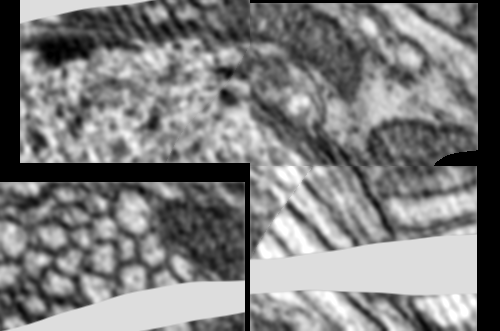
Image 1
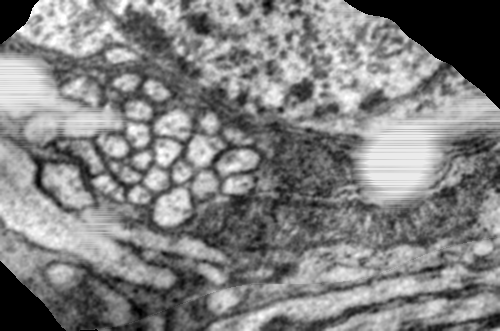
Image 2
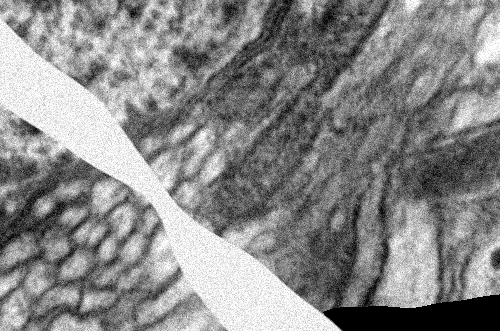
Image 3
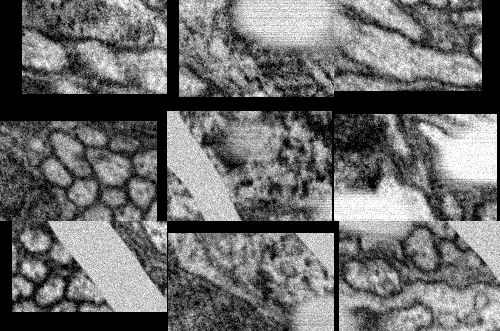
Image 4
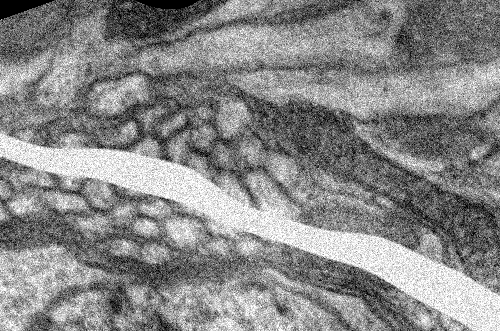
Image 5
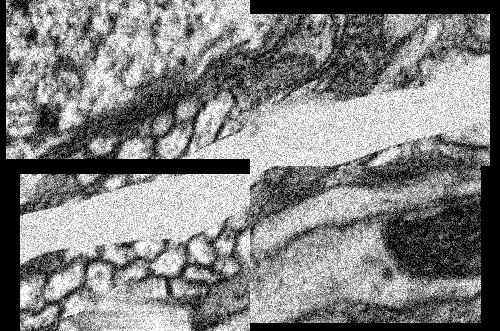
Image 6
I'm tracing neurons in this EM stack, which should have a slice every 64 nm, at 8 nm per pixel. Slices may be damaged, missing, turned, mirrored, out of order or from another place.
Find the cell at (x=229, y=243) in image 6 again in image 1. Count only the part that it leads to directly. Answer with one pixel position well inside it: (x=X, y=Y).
(x=106, y=227)

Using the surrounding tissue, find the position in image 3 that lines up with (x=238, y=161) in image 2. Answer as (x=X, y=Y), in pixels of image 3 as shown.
(x=191, y=153)

